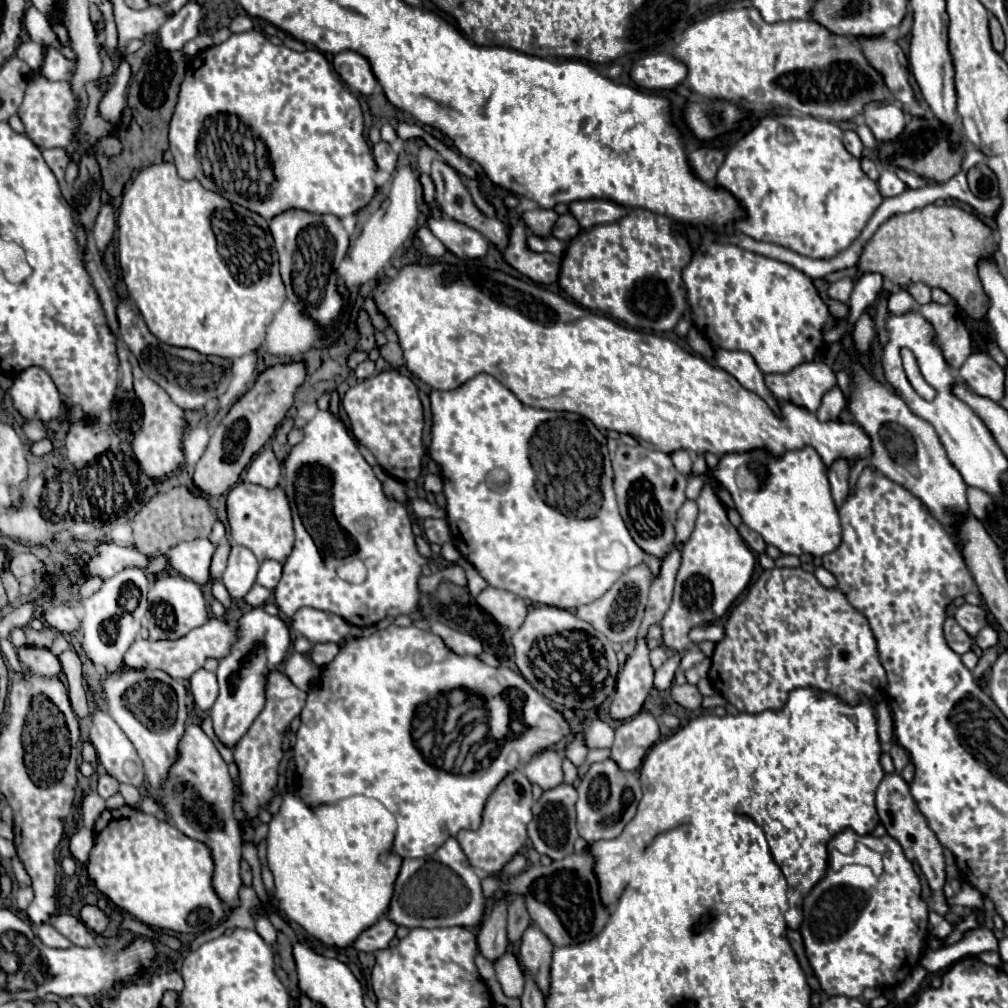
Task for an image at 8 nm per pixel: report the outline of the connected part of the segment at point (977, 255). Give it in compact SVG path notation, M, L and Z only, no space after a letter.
M928 204L908 214L896 214L884 222L866 244L858 268L862 272L878 272L888 282L902 288L912 282L942 288L954 298L964 314L968 314L972 320L984 320L990 308L990 298L980 284L978 262L992 258L994 252L996 242L992 238L992 228L976 214L966 212L960 206Z

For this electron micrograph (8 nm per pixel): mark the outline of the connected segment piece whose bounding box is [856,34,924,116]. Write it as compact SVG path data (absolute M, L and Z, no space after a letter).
M884 34L856 40L862 46L862 52L868 58L868 62L872 62L872 66L876 66L876 70L880 70L880 74L884 76L884 82L892 98L906 102L912 116L924 116L924 110L916 102L914 92L908 84L908 60L898 42L886 38Z

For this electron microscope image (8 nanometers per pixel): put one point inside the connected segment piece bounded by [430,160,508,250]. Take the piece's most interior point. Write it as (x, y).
(453, 199)

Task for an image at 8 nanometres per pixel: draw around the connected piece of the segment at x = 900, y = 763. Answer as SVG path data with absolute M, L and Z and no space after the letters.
M890 744L888 750L890 750L890 756L892 756L892 760L894 760L894 768L896 768L896 772L900 772L900 770L910 762L906 750L900 748L898 744Z

